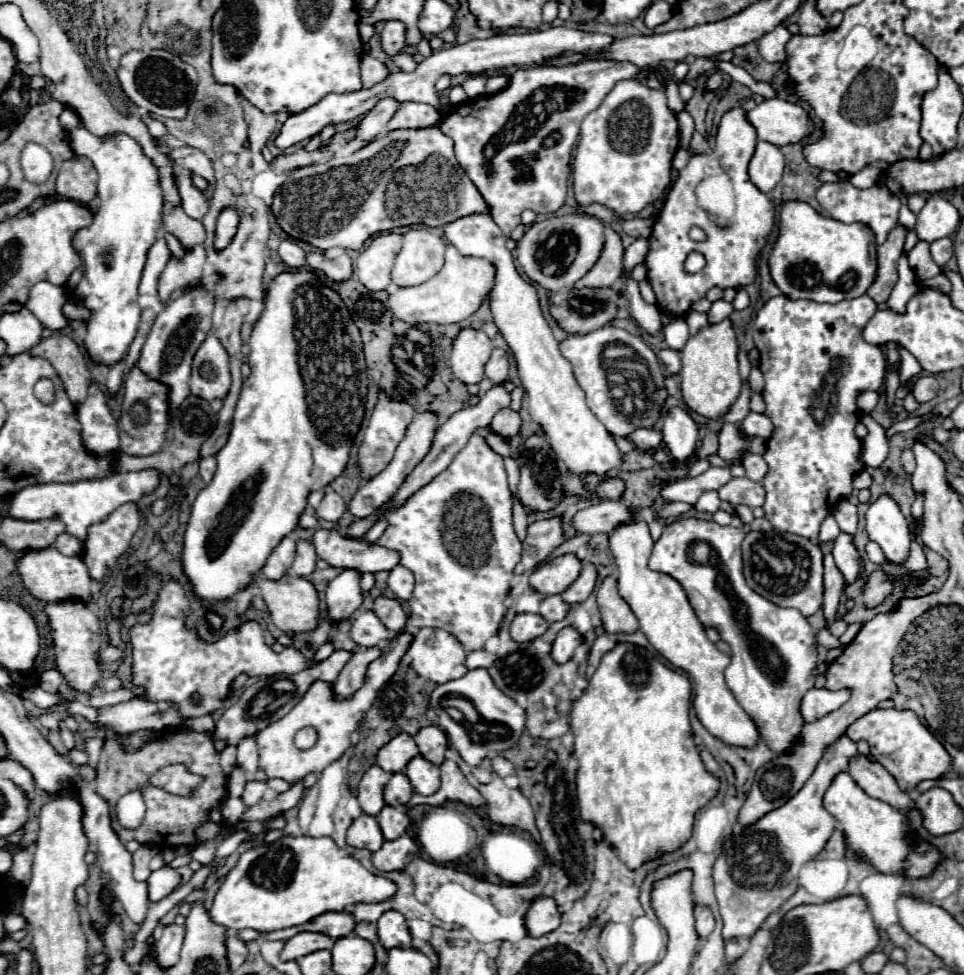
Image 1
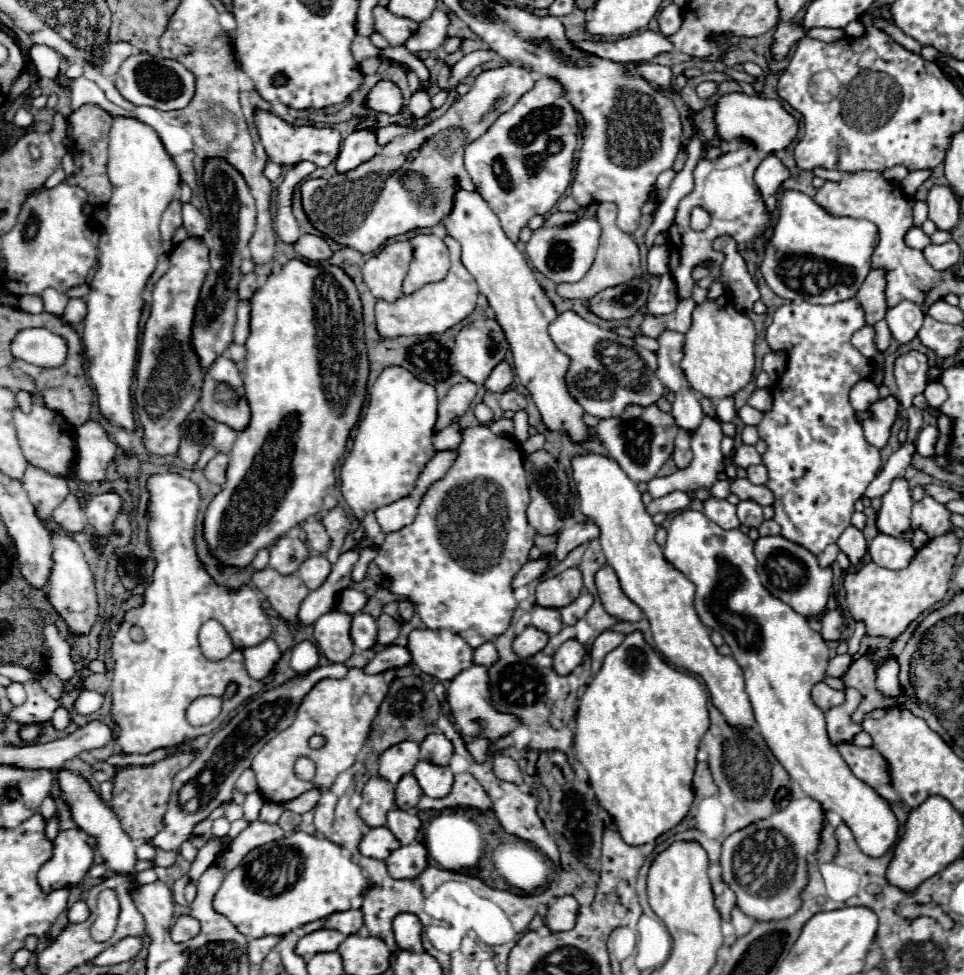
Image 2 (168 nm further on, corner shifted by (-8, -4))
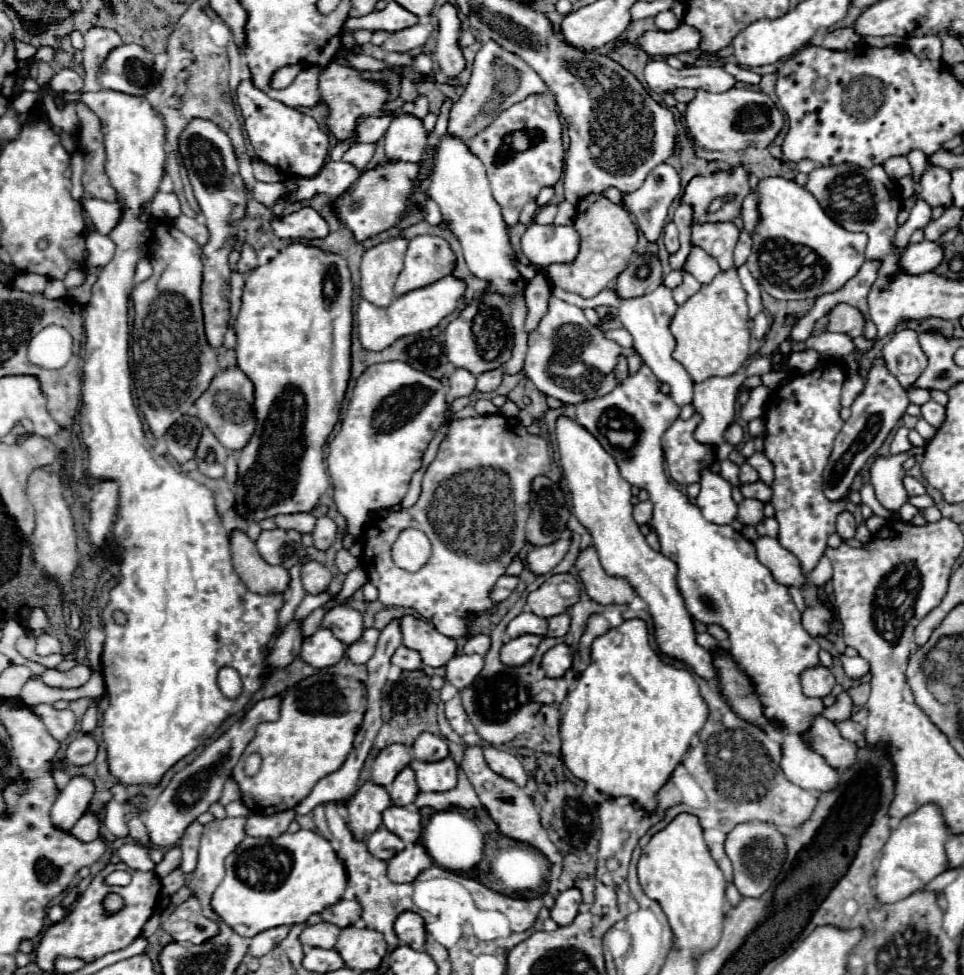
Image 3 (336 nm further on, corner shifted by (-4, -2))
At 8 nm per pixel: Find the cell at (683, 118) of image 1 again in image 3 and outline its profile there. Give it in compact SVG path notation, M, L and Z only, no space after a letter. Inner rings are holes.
M661 164L651 170L639 190L621 194L623 208L637 218L649 242L657 242L667 220L669 206L681 194L681 178L673 166Z

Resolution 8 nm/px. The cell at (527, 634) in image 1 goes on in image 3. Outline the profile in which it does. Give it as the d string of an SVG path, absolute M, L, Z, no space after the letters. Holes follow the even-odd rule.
M523 634L519 638L509 640L501 648L501 662L505 666L521 666L521 664L525 664L537 652L539 642L541 642L541 636L533 636L533 634Z

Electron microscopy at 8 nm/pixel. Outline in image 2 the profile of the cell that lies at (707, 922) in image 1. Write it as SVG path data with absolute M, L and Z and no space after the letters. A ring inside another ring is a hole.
M719 878L717 884L713 886L713 894L715 894L715 904L717 904L717 912L719 916L729 922L731 920L731 910L735 906L735 894L727 888L727 884Z

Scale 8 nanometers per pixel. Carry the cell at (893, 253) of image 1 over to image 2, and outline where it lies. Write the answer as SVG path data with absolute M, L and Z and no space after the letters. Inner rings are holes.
M869 272L867 280L857 292L857 300L865 310L867 324L875 324L885 318L887 300L885 300L885 280L881 280L881 272Z

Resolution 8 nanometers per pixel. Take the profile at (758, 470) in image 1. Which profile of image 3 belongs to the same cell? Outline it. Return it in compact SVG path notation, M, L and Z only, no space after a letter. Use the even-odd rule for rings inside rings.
M745 462L745 464L741 464L739 480L741 480L741 484L751 484L751 482L757 482L757 480L759 480L759 474L757 474L755 468L751 468L751 466Z

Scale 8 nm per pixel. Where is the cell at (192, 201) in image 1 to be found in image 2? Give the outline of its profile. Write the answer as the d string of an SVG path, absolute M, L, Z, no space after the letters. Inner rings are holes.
M191 202L183 204L183 226L191 236L203 236L207 232L205 216Z

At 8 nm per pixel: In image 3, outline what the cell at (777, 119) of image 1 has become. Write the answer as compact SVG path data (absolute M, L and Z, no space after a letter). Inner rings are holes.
M731 88L725 94L711 94L695 90L695 98L687 104L685 124L693 142L705 150L741 150L741 148L767 148L783 128L783 114L773 100L761 90Z

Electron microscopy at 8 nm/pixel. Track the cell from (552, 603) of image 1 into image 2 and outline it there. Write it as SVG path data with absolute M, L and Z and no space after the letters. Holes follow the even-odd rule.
M537 608L533 612L531 624L543 632L547 632L549 636L555 636L563 624L561 624L561 612L557 608Z

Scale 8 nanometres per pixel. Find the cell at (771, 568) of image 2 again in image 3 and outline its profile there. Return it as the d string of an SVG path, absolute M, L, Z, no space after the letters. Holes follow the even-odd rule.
M761 536L755 540L755 548L757 548L757 558L763 566L767 566L773 574L773 578L779 584L785 586L803 586L805 576L801 572L799 560L785 550L777 538L769 538L769 536Z

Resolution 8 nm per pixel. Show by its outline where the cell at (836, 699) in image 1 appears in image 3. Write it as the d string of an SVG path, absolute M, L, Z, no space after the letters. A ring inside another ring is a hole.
M819 664L819 666L807 668L807 670L801 672L801 686L803 686L803 694L805 696L823 698L833 690L835 678L833 678L829 668Z

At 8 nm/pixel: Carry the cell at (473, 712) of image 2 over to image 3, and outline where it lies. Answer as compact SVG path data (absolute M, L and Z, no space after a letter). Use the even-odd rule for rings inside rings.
M459 654L459 656L453 656L445 664L445 680L461 690L461 688L467 688L475 680L481 668L483 668L483 656Z

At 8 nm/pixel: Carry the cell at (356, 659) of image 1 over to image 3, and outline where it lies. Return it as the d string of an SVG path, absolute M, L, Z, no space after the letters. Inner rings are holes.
M399 646L397 652L393 654L391 662L395 666L399 666L401 670L421 670L421 666L423 666L421 656L417 654L417 650L409 650L407 646Z

